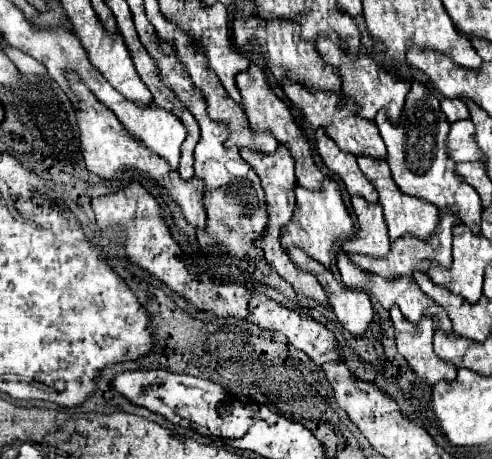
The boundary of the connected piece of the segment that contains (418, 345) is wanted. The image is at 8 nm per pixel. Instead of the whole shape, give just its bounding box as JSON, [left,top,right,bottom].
[390,307,456,387]

